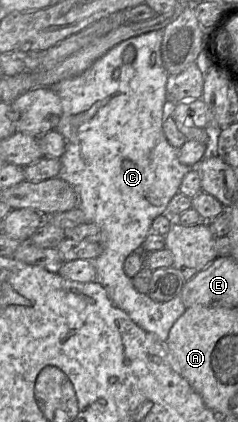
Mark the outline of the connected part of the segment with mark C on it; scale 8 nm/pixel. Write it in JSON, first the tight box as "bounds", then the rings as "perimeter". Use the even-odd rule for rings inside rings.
{"bounds":[53,30,196,342],"perimeter":[[[155,30],[145,34],[141,34],[136,37],[124,40],[118,45],[111,48],[107,53],[97,59],[87,70],[78,76],[64,79],[57,84],[53,85],[53,90],[57,93],[60,98],[62,105],[62,116],[59,120],[58,125],[55,130],[59,131],[65,139],[65,152],[60,157],[61,169],[59,175],[61,179],[69,183],[77,192],[79,197],[78,207],[84,212],[86,217],[86,222],[93,222],[99,226],[102,232],[101,243],[103,246],[103,252],[100,256],[94,259],[94,265],[96,267],[96,282],[101,284],[110,300],[120,309],[125,311],[128,316],[143,330],[154,333],[161,341],[165,342],[168,338],[169,331],[177,319],[184,313],[186,306],[184,305],[181,296],[177,296],[167,302],[156,302],[152,300],[148,294],[139,293],[132,284],[132,279],[128,277],[124,272],[124,261],[125,259],[134,251],[140,251],[142,243],[144,242],[146,236],[151,232],[151,225],[153,220],[167,213],[167,206],[174,195],[179,192],[179,187],[184,176],[192,169],[196,167],[189,167],[182,164],[178,158],[178,150],[172,147],[167,141],[163,128],[162,122],[164,117],[168,113],[168,102],[166,100],[166,83],[168,79],[168,72],[166,71],[162,56],[161,56],[161,44],[164,38],[163,30]],[[128,46],[134,46],[136,50],[136,57],[131,63],[123,62],[123,52]],[[119,70],[119,77],[114,78],[113,72]]]}

